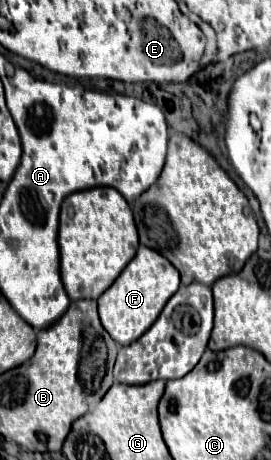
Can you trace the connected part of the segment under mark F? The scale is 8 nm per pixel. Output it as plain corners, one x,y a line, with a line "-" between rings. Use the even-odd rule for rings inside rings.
141,245
135,259
123,269
117,281
99,297
99,317
107,333
121,345
137,341
159,317
165,303
177,293
179,271
157,251

